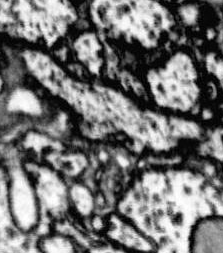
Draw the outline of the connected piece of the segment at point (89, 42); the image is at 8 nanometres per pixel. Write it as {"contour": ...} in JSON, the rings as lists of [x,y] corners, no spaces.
{"contour":[[[90,29],[90,31],[78,33],[74,43],[72,43],[72,51],[74,51],[76,61],[82,63],[92,77],[100,77],[102,75],[104,49],[102,49],[102,43],[96,37],[96,31]]]}

